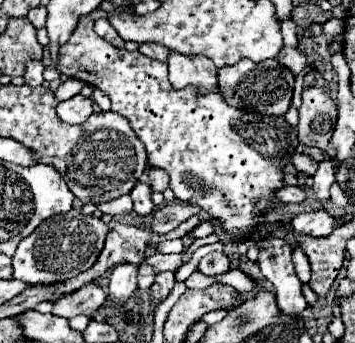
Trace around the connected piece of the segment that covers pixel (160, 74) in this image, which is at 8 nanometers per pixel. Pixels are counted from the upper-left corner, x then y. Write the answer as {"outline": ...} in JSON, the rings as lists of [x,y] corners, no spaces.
{"outline":[[[81,18],[67,44],[59,48],[59,72],[103,90],[111,100],[111,110],[125,116],[139,140],[145,144],[147,164],[169,174],[169,188],[175,192],[175,198],[207,210],[215,220],[223,222],[225,232],[229,232],[235,242],[249,236],[259,222],[259,214],[275,202],[271,192],[283,186],[283,168],[291,162],[291,154],[299,144],[297,130],[293,130],[285,118],[247,114],[227,106],[219,88],[211,90],[211,94],[205,94],[203,98],[191,94],[191,90],[173,90],[165,62],[155,62],[141,52],[111,46],[93,32],[91,18]]]}

